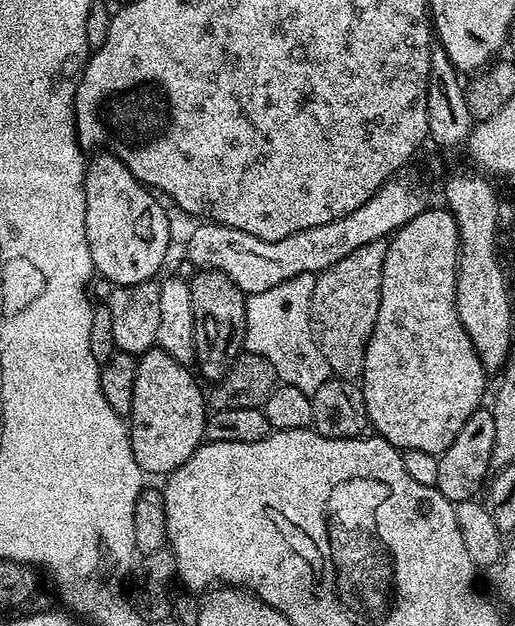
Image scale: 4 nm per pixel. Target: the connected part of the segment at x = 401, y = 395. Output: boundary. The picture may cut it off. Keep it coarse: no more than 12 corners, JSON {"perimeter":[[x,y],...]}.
{"perimeter":[[458,227],[389,237],[360,387],[373,431],[441,454],[483,403]]}

